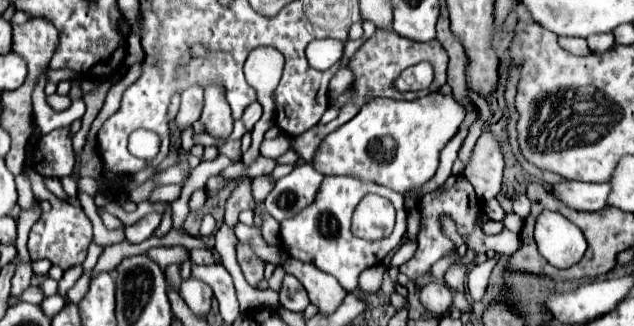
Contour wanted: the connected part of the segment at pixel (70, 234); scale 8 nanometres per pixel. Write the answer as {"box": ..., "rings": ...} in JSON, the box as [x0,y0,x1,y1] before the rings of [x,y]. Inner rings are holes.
{"box":[28,169,93,269],"rings":[[[34,169],[29,170],[29,179],[34,196],[41,200],[49,200],[51,204],[50,213],[42,213],[42,217],[30,229],[30,239],[28,239],[30,259],[32,261],[48,259],[52,265],[58,265],[60,269],[68,269],[68,267],[82,263],[86,259],[88,245],[93,240],[91,221],[82,208],[56,199],[56,196],[44,186],[44,177],[35,172]]]}

